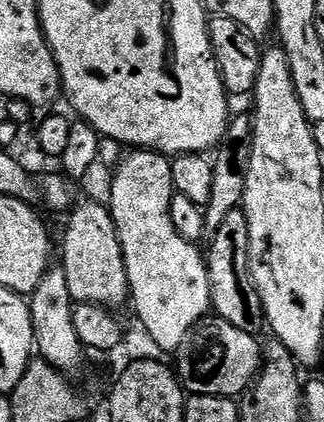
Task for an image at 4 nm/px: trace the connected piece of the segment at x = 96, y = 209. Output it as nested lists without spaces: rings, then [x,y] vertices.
[[[83,202],[70,211],[71,219],[67,222],[67,231],[63,234],[63,259],[61,265],[65,272],[65,280],[69,280],[69,292],[72,299],[79,304],[106,306],[116,308],[129,298],[126,276],[126,264],[123,259],[122,245],[119,243],[119,233],[111,219],[111,211],[99,202]]]

